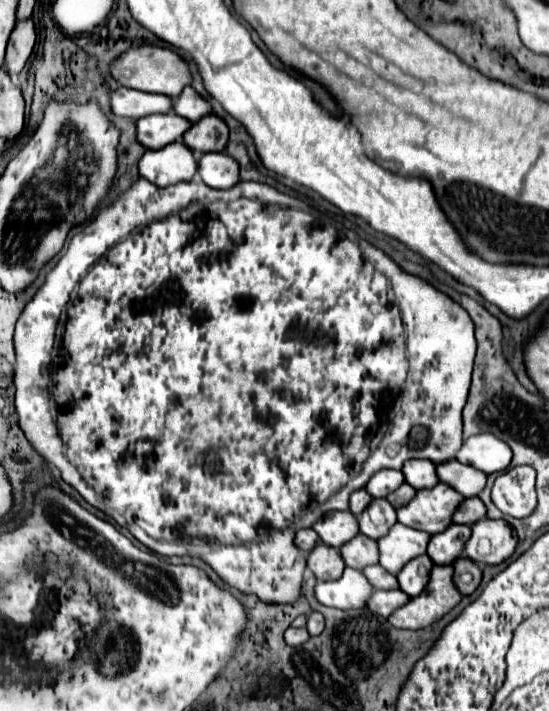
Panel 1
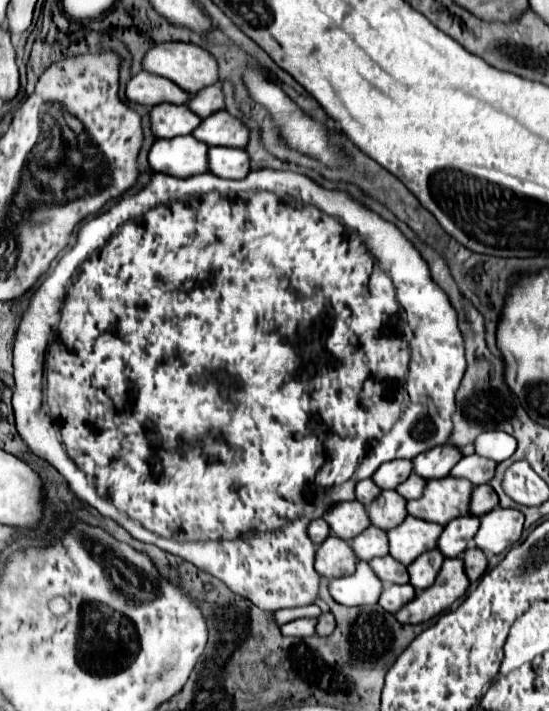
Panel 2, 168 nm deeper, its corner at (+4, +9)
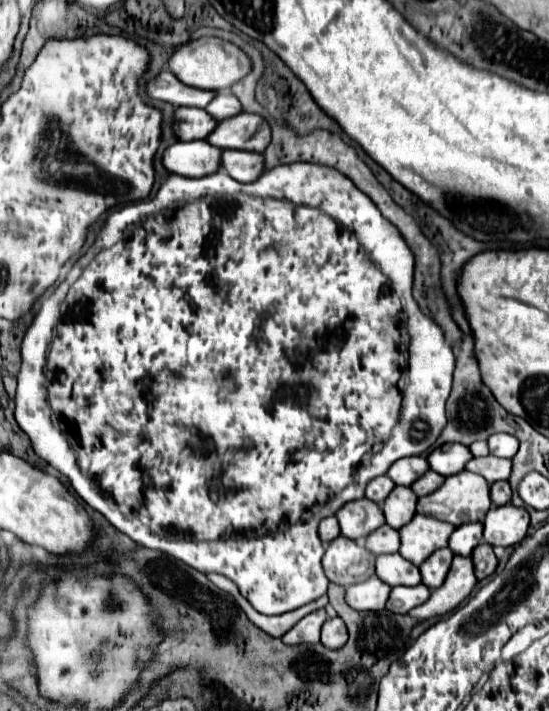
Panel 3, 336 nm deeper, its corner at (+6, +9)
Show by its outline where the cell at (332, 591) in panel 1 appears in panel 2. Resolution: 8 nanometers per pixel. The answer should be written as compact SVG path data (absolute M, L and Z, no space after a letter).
M359 561L355 575L331 579L329 591L337 603L347 605L347 607L375 605L383 591L383 583L371 571L367 561Z

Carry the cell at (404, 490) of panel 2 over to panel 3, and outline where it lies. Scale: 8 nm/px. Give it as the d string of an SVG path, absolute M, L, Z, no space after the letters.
M427 471L425 475L421 475L421 477L411 485L411 489L413 489L413 493L415 493L417 497L423 497L423 495L433 493L443 481L445 481L443 475L435 473L435 471Z

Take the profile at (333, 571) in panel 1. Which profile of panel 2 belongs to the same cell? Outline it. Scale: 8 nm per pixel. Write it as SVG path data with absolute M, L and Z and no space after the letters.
M331 535L321 543L315 559L315 569L319 575L327 579L345 577L355 573L355 565L357 565L357 557L347 541Z

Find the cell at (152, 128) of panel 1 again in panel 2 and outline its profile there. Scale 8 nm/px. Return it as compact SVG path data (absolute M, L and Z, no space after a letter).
M161 103L151 109L151 127L157 137L171 139L177 135L189 135L199 127L201 117L195 115L187 105Z

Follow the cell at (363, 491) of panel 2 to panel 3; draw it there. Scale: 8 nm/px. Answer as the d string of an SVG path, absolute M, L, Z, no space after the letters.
M381 475L381 477L377 477L377 479L373 479L373 481L367 483L365 497L371 499L373 503L381 505L385 501L385 497L393 491L393 487L395 487L395 483L387 475Z

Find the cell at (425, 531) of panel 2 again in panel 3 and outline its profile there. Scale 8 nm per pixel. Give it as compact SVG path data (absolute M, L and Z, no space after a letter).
M415 515L405 527L399 529L399 555L409 563L421 565L433 551L447 547L447 539L453 531L455 527L445 521L437 521L427 515Z

